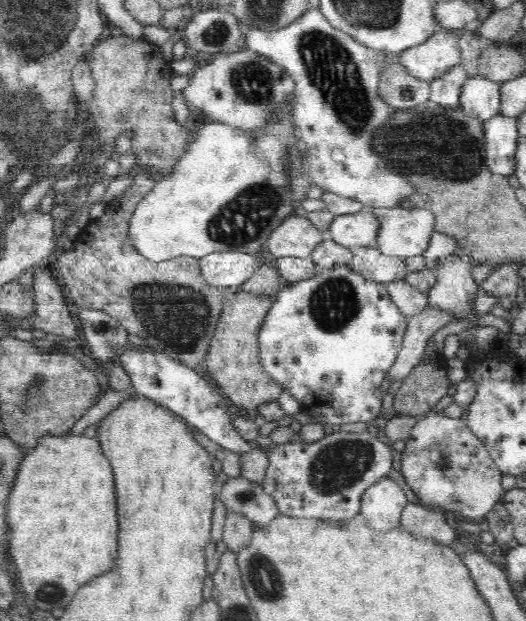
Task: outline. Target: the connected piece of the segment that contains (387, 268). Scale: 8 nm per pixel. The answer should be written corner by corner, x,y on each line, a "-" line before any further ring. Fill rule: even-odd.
350,247
352,252
351,268
364,276
367,280
377,282
393,282
405,279
407,276
407,263
405,258
387,256
377,247

